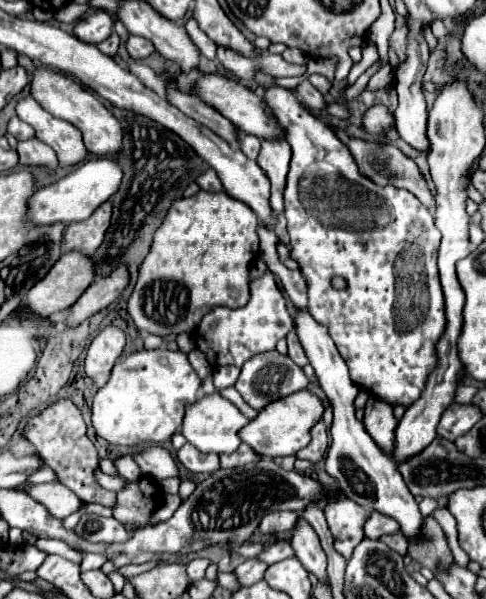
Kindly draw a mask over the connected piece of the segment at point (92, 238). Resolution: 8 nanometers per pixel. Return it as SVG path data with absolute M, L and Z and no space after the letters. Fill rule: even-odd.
M104 202L94 210L94 214L86 222L72 222L64 232L62 254L78 250L84 256L92 256L92 252L102 244L104 234L110 226L112 204Z

